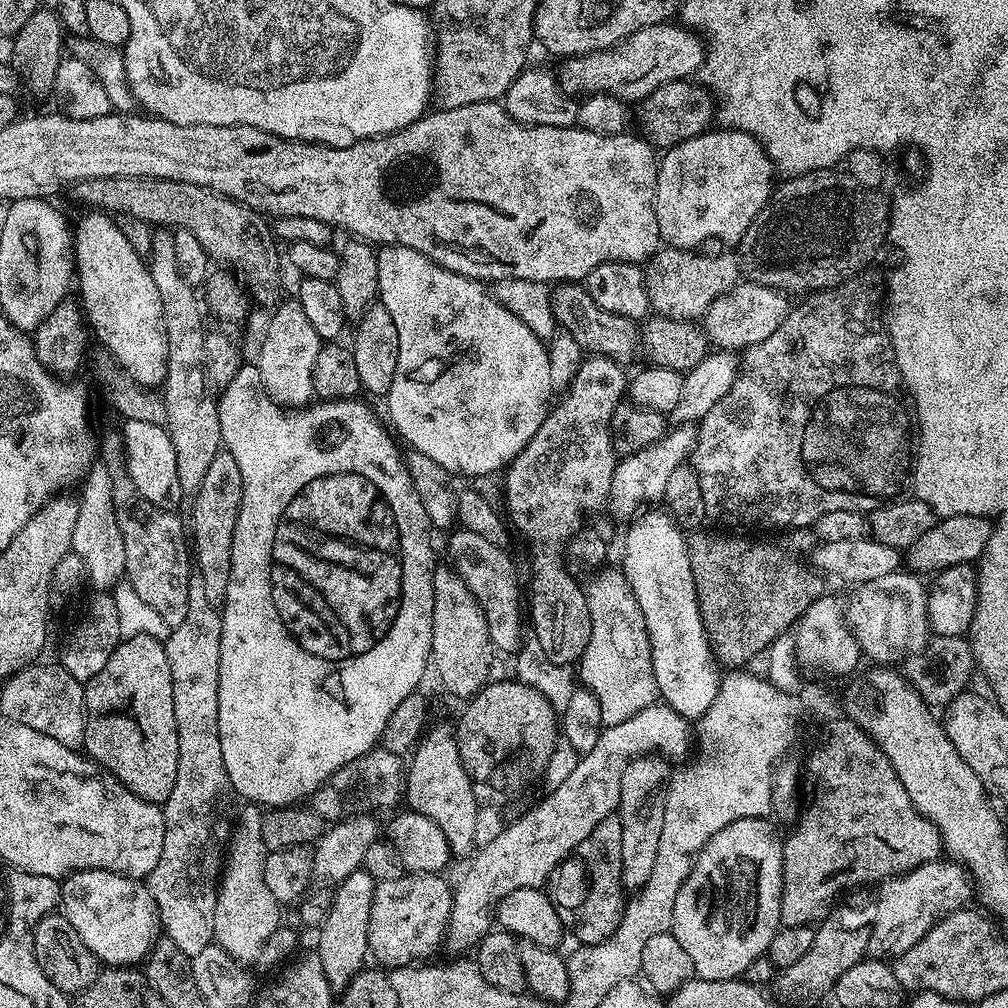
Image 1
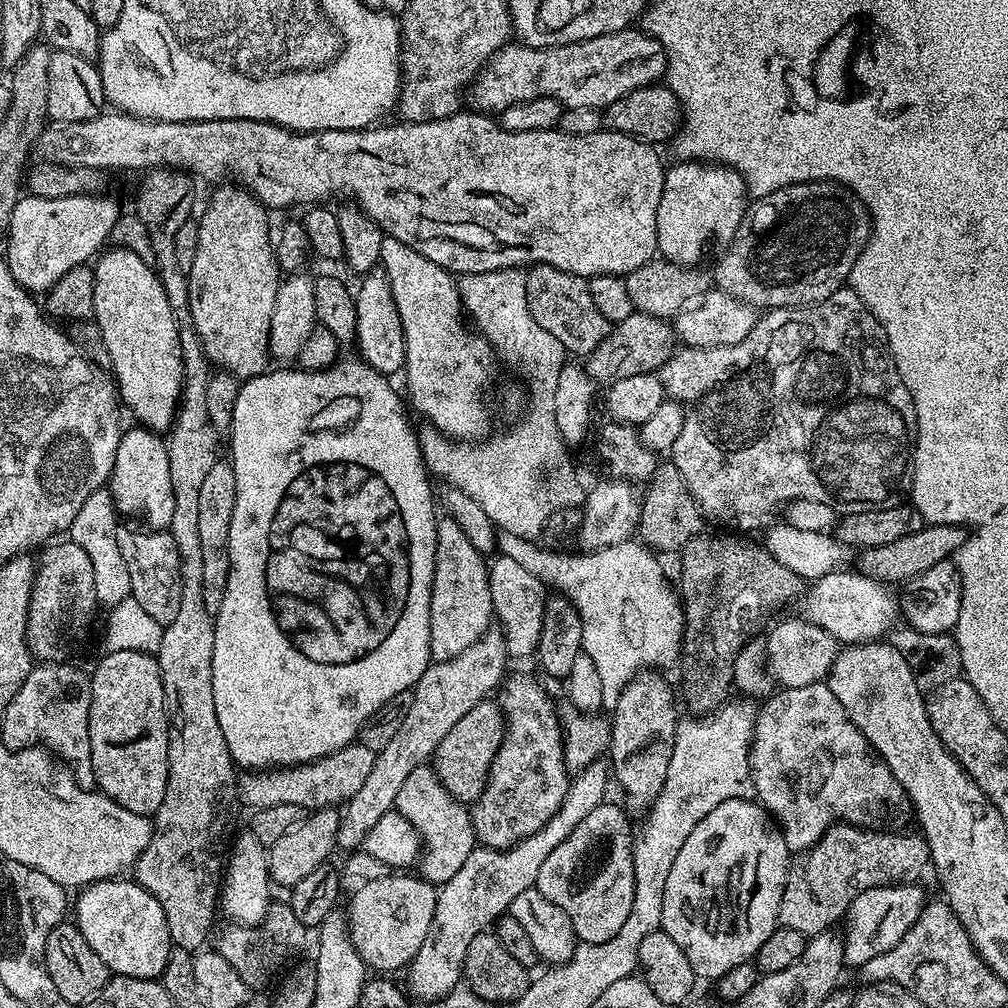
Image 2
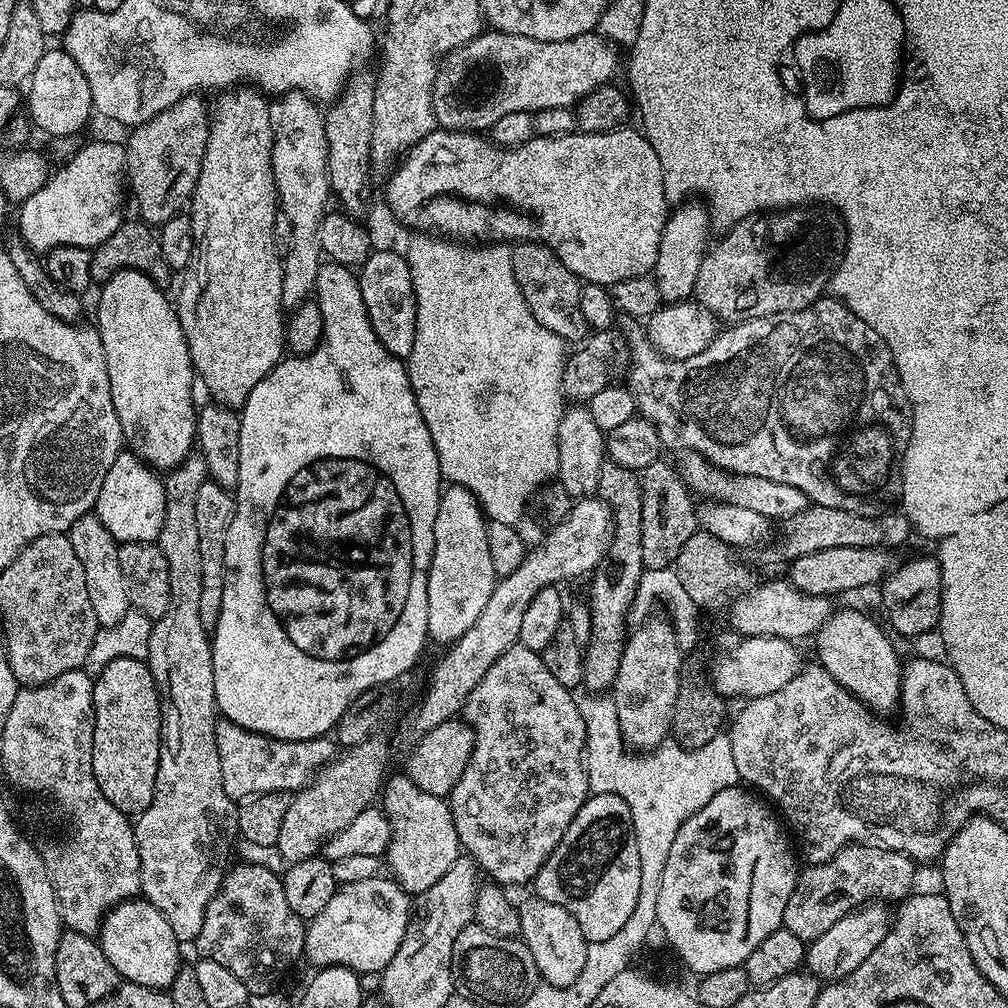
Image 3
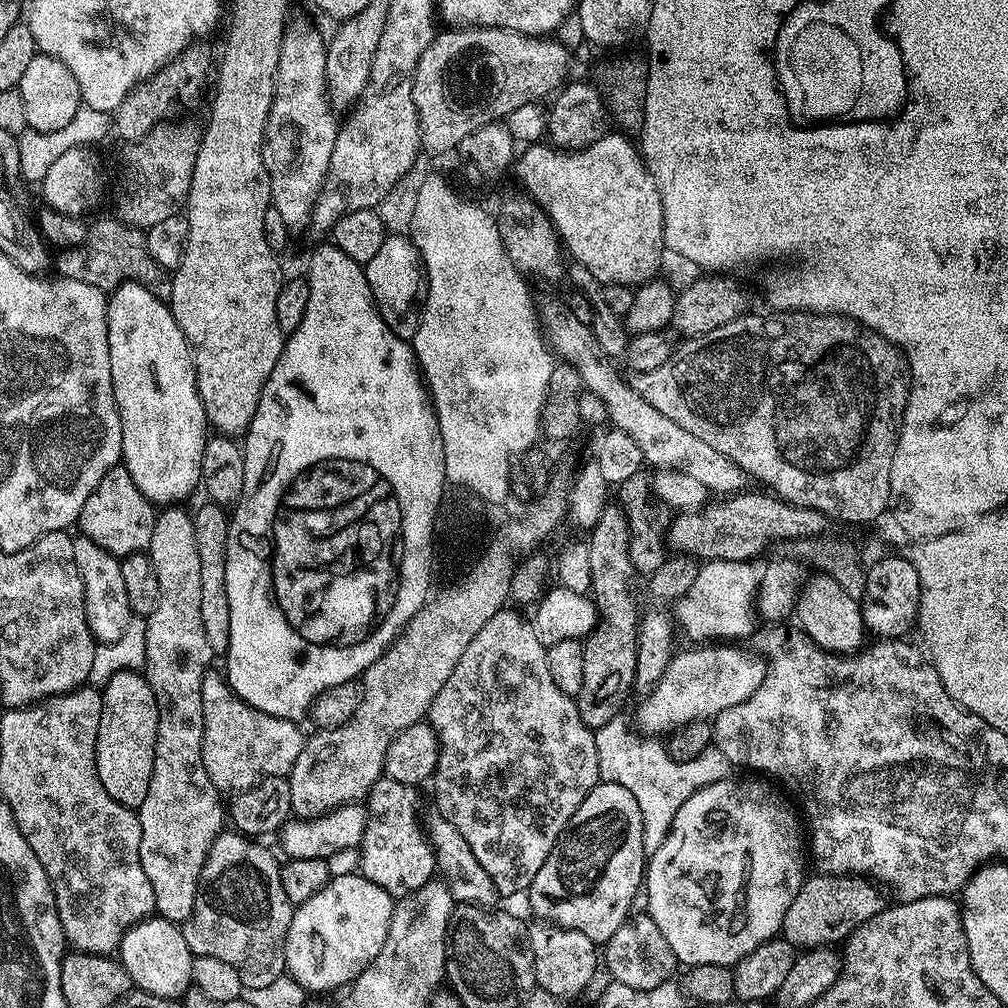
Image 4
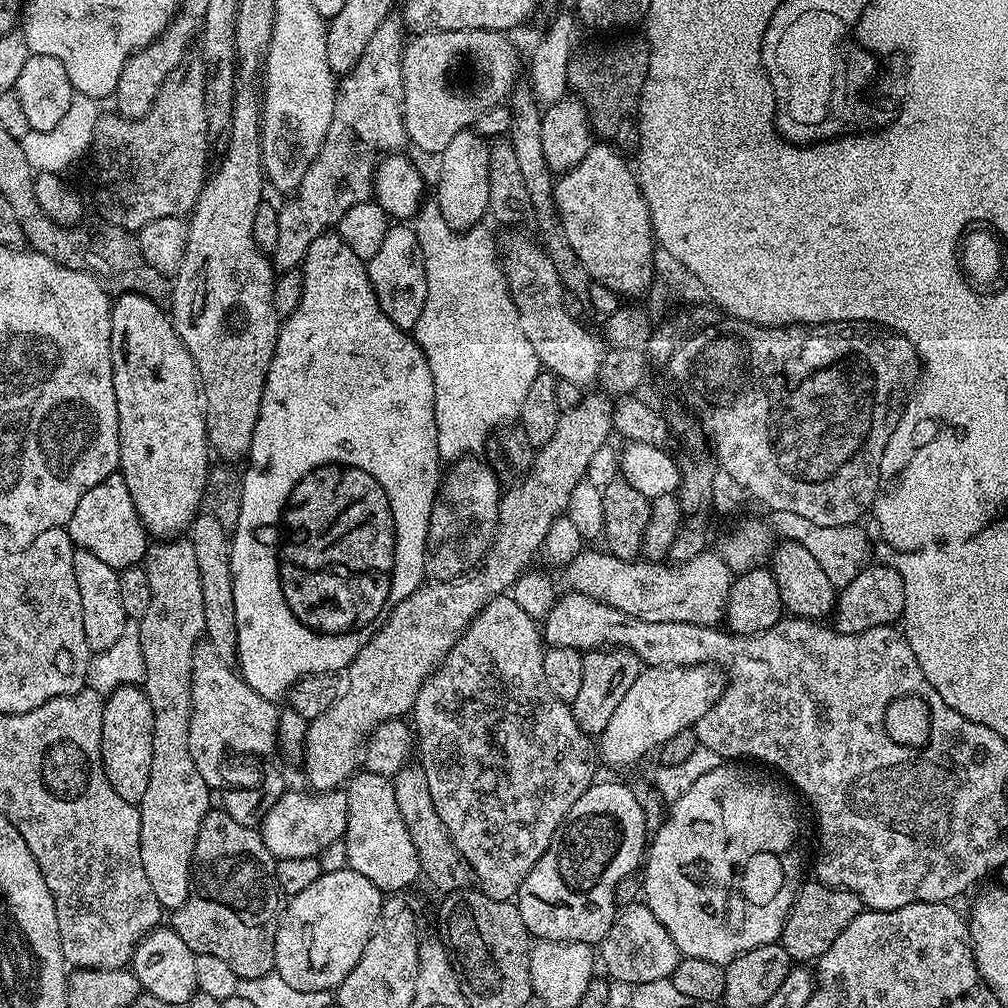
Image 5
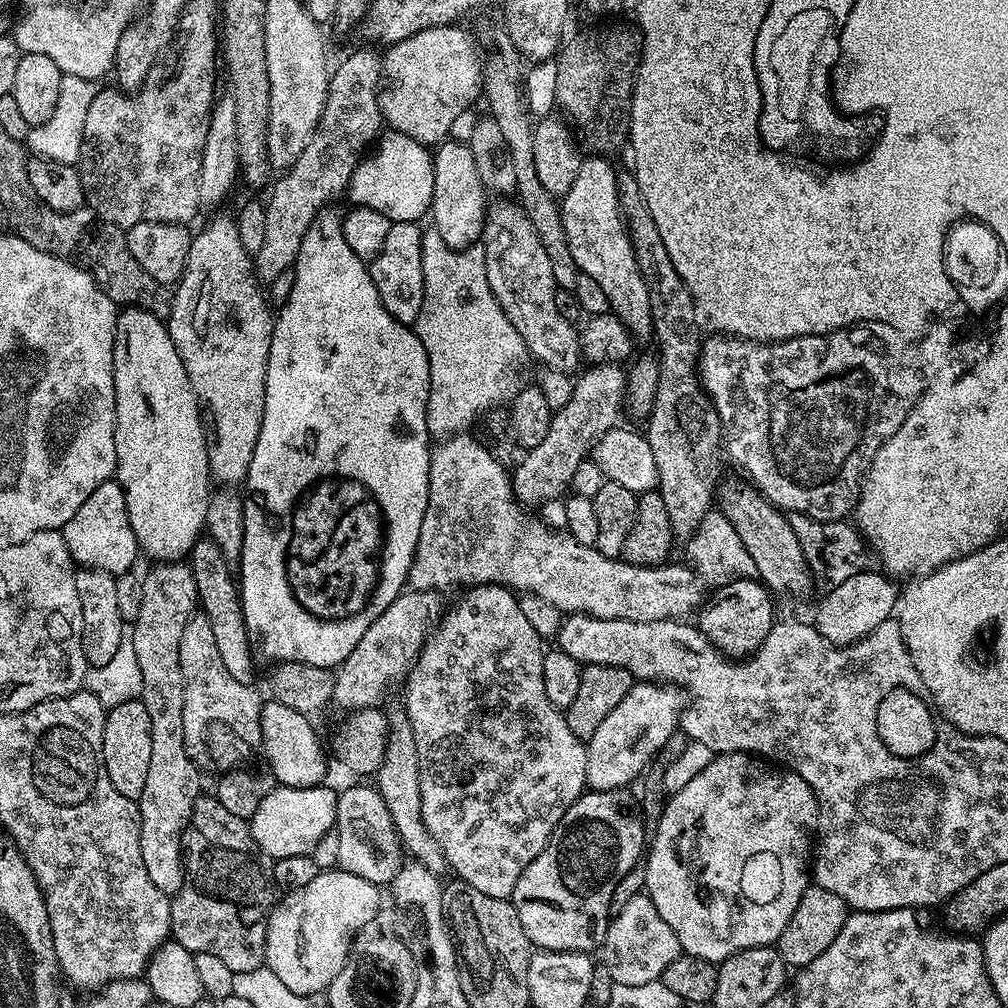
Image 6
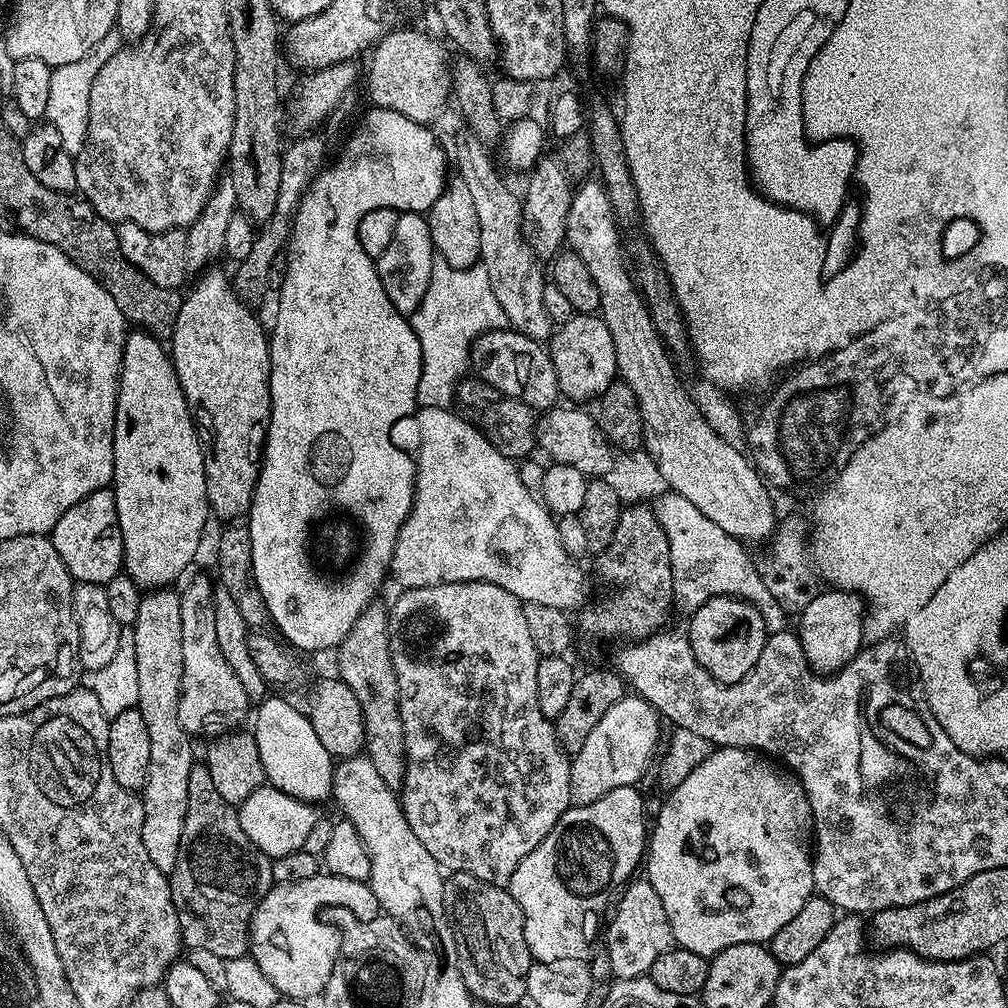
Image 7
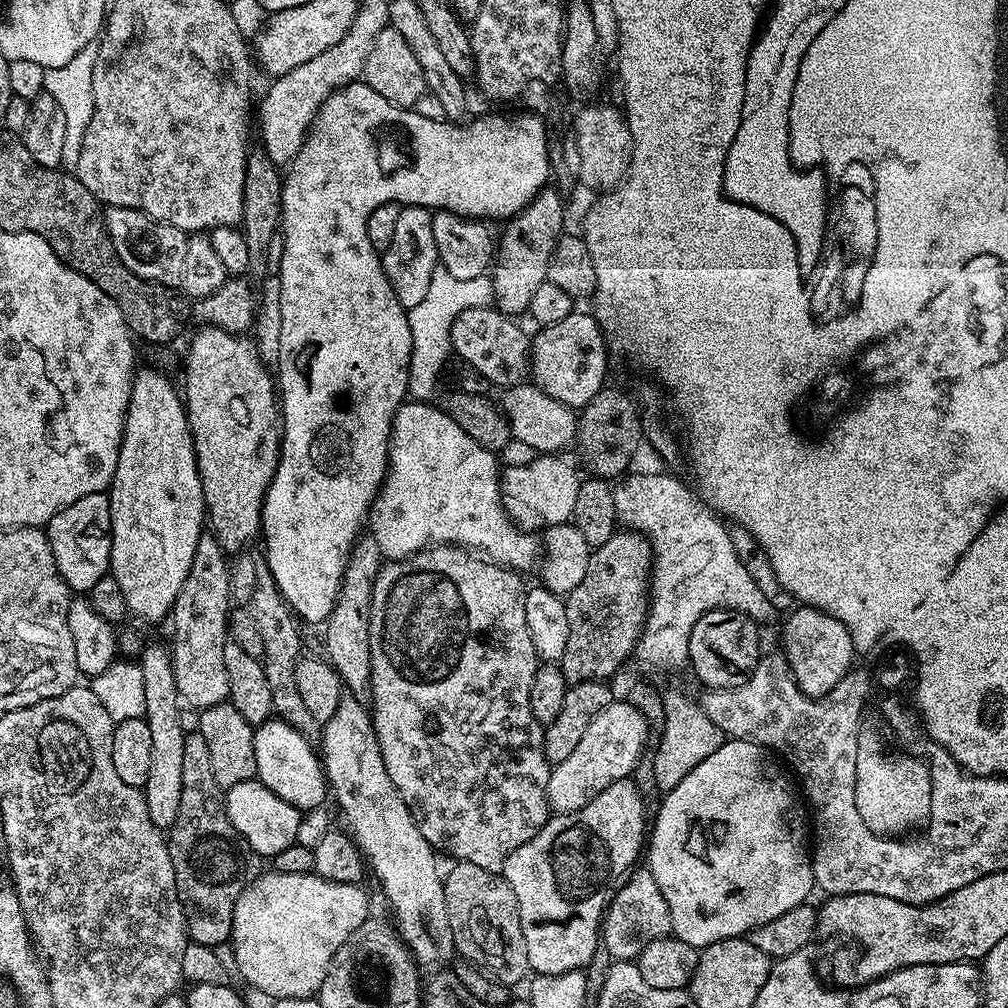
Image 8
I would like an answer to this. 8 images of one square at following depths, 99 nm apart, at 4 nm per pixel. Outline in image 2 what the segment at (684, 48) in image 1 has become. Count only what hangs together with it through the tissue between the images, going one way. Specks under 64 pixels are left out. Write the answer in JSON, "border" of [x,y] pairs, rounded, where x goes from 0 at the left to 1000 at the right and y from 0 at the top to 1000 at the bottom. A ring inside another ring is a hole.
{"border":[[[634,27],[618,28],[593,38],[585,38],[568,44],[549,48],[525,48],[519,42],[505,42],[493,48],[484,59],[475,75],[466,84],[467,106],[481,113],[495,113],[506,105],[526,101],[534,97],[550,97],[561,107],[589,107],[598,109],[604,103],[613,101],[621,93],[634,87],[642,87],[660,74],[663,59],[654,42]]]}

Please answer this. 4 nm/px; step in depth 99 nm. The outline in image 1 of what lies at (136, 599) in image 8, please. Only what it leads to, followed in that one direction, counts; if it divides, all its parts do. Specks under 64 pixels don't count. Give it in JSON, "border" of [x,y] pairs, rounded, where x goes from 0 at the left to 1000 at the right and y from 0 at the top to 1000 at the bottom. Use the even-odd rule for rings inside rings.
{"border":[[[94,208],[86,211],[87,215],[80,220],[73,236],[73,270],[77,275],[79,291],[77,297],[85,311],[85,316],[100,342],[108,345],[119,364],[135,381],[144,383],[162,382],[167,373],[167,335],[163,322],[161,296],[157,296],[157,284],[149,276],[144,255],[137,253],[133,244],[125,240],[125,232],[115,223],[110,213],[100,212]]]}

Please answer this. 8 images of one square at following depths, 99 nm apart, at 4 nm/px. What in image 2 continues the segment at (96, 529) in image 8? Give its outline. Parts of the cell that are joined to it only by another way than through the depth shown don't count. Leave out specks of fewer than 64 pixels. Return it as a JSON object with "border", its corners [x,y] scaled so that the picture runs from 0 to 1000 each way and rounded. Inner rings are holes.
{"border":[[[131,423],[128,429],[126,426],[120,432],[106,483],[111,489],[111,497],[120,513],[136,512],[137,515],[144,516],[147,519],[144,521],[151,526],[170,525],[173,514],[173,486],[169,482],[169,454],[166,439],[156,430],[149,429],[142,423]]]}

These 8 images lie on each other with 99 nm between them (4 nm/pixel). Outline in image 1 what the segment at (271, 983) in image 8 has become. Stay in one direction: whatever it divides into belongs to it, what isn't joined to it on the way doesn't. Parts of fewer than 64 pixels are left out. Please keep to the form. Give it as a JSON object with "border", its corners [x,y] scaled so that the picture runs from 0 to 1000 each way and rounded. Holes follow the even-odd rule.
{"border":[[[403,867],[399,871],[374,876],[365,916],[365,942],[374,957],[385,962],[413,958],[432,949],[429,947],[438,940],[449,886],[440,871],[437,867]]]}

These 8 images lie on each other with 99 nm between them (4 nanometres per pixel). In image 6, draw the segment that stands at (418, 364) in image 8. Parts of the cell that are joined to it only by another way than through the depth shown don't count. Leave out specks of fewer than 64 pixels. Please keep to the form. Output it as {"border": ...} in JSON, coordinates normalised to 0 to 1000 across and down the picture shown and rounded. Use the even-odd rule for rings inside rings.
{"border":[[[426,225],[419,236],[419,276],[421,295],[411,328],[419,343],[423,343],[423,355],[427,359],[425,427],[430,434],[442,435],[467,426],[477,410],[499,402],[513,388],[517,380],[516,356],[521,356],[522,346],[514,327],[506,323],[506,315],[502,315],[498,304],[494,304],[490,288],[486,288],[479,245],[447,246],[438,240],[438,232],[435,232],[433,226]]]}

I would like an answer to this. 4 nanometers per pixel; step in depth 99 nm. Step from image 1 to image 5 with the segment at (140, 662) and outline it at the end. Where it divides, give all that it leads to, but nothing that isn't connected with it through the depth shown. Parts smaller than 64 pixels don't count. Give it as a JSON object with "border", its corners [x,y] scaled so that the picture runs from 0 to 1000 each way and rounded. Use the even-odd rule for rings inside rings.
{"border":[[[126,679],[107,689],[101,704],[99,747],[103,767],[117,792],[125,792],[125,796],[138,799],[141,788],[145,788],[152,736],[153,704],[149,704],[149,692],[145,692],[142,682]]]}

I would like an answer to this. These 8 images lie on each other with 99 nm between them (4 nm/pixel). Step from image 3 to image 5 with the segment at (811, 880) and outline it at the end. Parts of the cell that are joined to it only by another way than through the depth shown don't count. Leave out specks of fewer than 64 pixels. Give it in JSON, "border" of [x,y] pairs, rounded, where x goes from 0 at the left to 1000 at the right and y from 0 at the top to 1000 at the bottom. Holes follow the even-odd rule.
{"border":[[[813,875],[802,876],[795,876],[790,885],[772,934],[787,954],[813,953],[813,948],[823,942],[827,931],[831,931],[831,927],[835,927],[835,923],[839,923],[839,919],[843,919],[843,915],[847,915],[847,911],[851,911],[855,903],[851,887],[837,881],[824,881]]]}

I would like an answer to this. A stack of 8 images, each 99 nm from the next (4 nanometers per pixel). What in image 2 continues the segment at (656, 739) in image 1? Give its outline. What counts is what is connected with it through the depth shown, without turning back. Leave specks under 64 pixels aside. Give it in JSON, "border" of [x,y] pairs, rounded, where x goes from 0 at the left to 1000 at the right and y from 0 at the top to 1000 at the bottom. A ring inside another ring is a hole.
{"border":[[[588,756],[575,763],[573,769],[564,777],[563,787],[558,796],[556,806],[518,835],[509,841],[481,841],[473,839],[462,851],[462,859],[446,871],[446,875],[436,878],[431,899],[431,911],[427,923],[423,927],[423,935],[419,935],[419,942],[410,950],[403,961],[405,976],[403,980],[410,989],[439,990],[457,975],[460,962],[462,942],[466,942],[466,935],[474,927],[485,924],[497,909],[507,902],[510,891],[518,887],[518,883],[532,880],[534,863],[538,863],[538,855],[546,851],[546,846],[562,831],[565,825],[585,804],[600,797],[605,778],[605,762],[602,757]]]}

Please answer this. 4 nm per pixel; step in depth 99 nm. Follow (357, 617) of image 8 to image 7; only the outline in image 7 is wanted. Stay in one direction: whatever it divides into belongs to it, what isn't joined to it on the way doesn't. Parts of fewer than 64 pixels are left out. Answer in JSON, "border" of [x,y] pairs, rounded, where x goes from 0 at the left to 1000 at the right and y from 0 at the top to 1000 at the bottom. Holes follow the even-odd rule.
{"border":[[[366,601],[355,617],[351,617],[347,629],[343,629],[343,633],[335,640],[332,666],[336,674],[341,675],[347,685],[351,685],[351,692],[355,692],[355,700],[359,700],[361,736],[367,756],[371,756],[383,780],[397,784],[401,780],[405,759],[397,707],[397,682],[391,669],[391,643],[385,629],[385,607],[373,602]]]}

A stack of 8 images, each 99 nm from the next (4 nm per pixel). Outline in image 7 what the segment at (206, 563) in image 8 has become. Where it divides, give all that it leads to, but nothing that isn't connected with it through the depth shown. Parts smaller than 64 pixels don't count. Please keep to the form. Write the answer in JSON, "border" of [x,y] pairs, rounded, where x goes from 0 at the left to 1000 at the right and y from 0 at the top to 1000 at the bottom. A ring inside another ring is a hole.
{"border":[[[194,571],[179,587],[181,601],[181,685],[177,696],[177,716],[188,728],[209,710],[234,710],[248,701],[244,685],[240,685],[232,665],[216,645],[216,628],[212,621],[212,579]]]}

